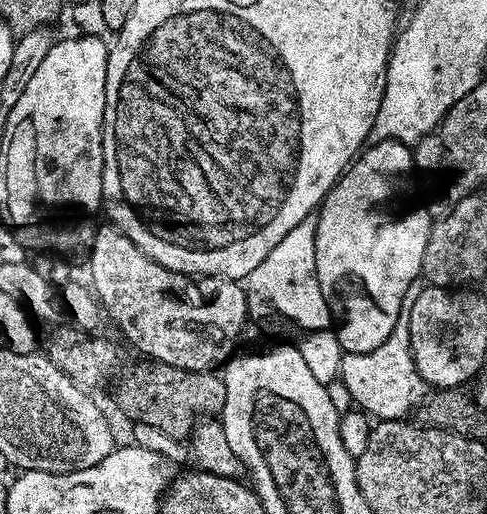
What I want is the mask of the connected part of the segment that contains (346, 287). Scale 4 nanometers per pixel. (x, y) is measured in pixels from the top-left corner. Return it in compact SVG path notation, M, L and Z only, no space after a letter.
M374 141L362 148L359 156L333 184L316 210L315 271L335 326L337 342L345 353L375 351L379 343L387 343L391 331L395 331L395 323L406 308L407 298L414 288L413 280L421 277L431 216L413 198L413 185L409 182L409 176L412 178L414 173L413 149L410 146L404 145L402 141Z

